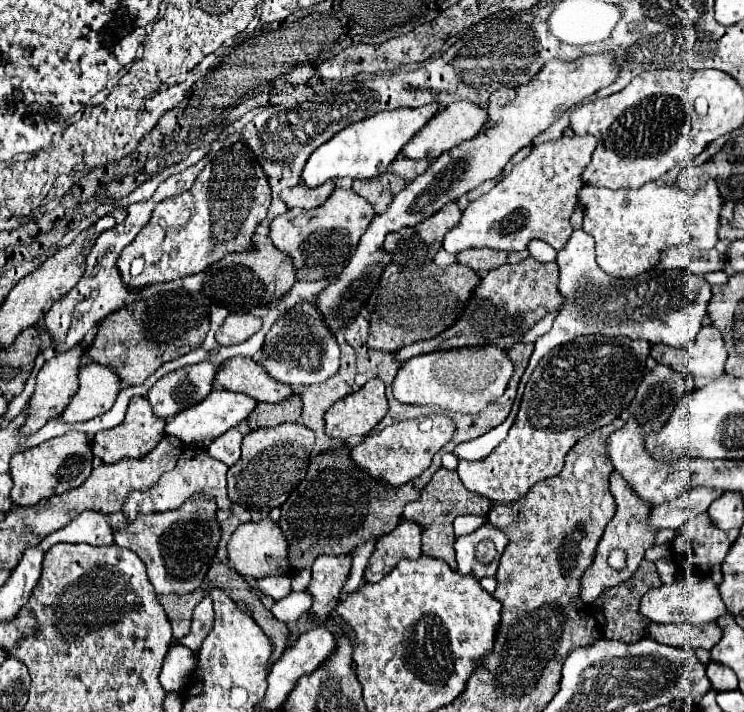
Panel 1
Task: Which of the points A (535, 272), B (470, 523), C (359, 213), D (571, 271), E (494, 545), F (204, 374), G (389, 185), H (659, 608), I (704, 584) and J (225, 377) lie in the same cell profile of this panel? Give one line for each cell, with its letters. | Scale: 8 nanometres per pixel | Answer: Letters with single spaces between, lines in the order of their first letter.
A
B
C
D
E
F
G
H I
J

